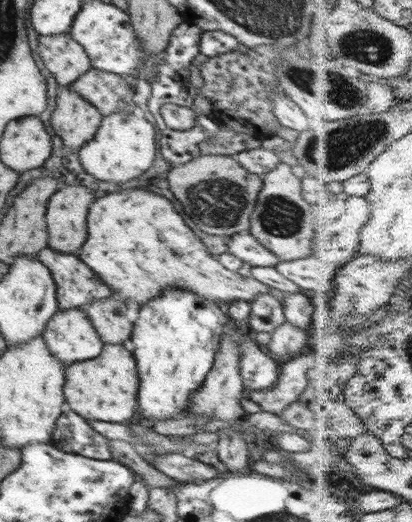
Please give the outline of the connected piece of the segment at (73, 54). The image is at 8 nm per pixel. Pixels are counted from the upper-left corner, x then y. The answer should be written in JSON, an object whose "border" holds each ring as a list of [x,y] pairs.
{"border":[[[69,33],[39,36],[39,57],[60,86],[69,86],[91,69],[91,59],[83,45]]]}

